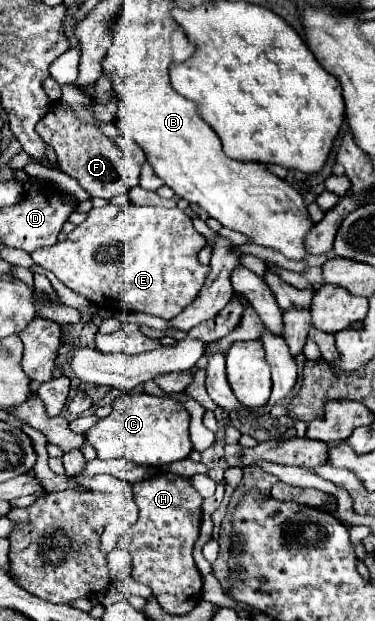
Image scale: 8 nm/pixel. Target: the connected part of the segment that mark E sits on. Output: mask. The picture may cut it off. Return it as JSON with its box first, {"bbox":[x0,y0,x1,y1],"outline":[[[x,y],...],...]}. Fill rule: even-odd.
{"bbox":[31,203,211,319],"outline":[[[109,203],[101,209],[93,207],[87,213],[87,219],[77,225],[65,241],[37,249],[35,253],[31,253],[31,257],[43,269],[55,273],[63,285],[87,297],[99,307],[107,305],[107,301],[113,299],[119,303],[125,301],[131,311],[173,319],[195,301],[209,277],[211,269],[207,265],[201,265],[197,259],[197,253],[203,249],[205,243],[205,237],[195,231],[191,219],[179,207],[139,207],[133,203],[127,207],[115,207]]]}

